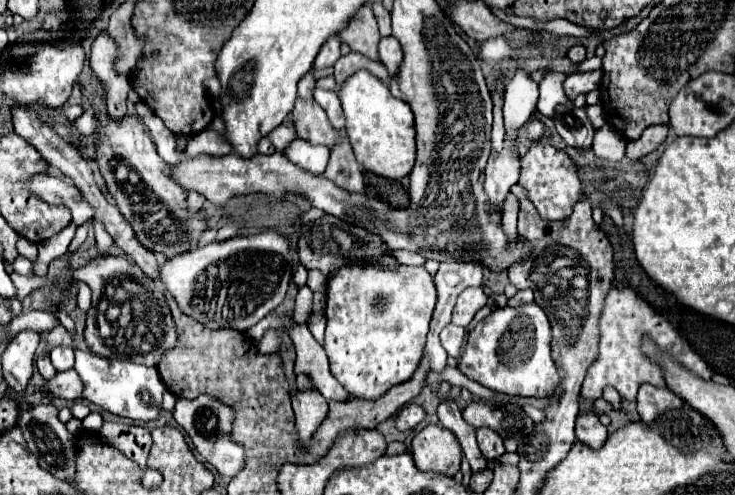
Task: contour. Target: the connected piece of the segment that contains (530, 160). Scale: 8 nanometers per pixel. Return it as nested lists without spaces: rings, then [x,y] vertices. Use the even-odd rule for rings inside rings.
[[[542,141],[532,143],[528,153],[522,157],[522,175],[518,183],[528,191],[530,201],[538,209],[540,217],[546,221],[560,221],[570,217],[572,207],[582,193],[582,179],[578,165],[574,165],[574,161],[564,151],[558,151]]]

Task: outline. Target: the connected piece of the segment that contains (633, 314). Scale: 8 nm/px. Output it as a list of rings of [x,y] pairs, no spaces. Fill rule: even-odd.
[[[610,289],[606,297],[606,307],[600,319],[600,355],[586,373],[586,379],[582,383],[582,397],[598,399],[602,397],[604,387],[614,387],[622,395],[622,399],[630,403],[630,401],[636,401],[638,387],[642,383],[664,387],[662,369],[652,365],[652,361],[648,361],[640,351],[640,339],[644,335],[650,335],[660,349],[670,353],[686,369],[694,369],[694,373],[698,373],[704,379],[712,375],[710,367],[702,361],[702,357],[692,351],[688,341],[682,339],[678,331],[662,315],[654,311],[652,305],[640,299],[632,289]]]

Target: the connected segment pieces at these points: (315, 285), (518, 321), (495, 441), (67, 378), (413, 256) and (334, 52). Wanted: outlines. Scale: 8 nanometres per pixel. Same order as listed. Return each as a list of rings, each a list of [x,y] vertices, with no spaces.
[[[308,271],[308,287],[316,293],[316,291],[320,291],[322,289],[322,285],[326,283],[326,277],[320,273],[320,271]]]
[[[536,303],[494,309],[492,315],[482,319],[468,335],[458,369],[468,379],[478,381],[482,387],[494,393],[518,397],[550,397],[554,385],[558,385],[556,365],[550,357],[550,341],[552,331],[548,317]]]
[[[480,427],[476,431],[476,439],[478,439],[478,447],[482,451],[482,455],[490,461],[498,459],[500,455],[504,455],[504,445],[502,445],[502,437],[490,429],[490,427]]]
[[[74,369],[62,371],[58,373],[54,379],[46,381],[46,389],[62,399],[82,399],[82,379],[78,377],[78,373]]]
[[[388,250],[388,255],[394,256],[402,265],[417,266],[425,263],[424,257],[419,253],[414,253],[408,250]]]
[[[332,35],[332,37],[326,41],[326,45],[322,45],[320,53],[316,55],[314,67],[316,67],[316,69],[332,67],[338,59],[340,59],[340,41],[338,41],[336,35]]]

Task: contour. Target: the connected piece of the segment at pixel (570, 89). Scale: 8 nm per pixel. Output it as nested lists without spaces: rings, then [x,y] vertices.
[[[602,69],[588,71],[588,73],[572,73],[564,81],[564,91],[570,99],[574,99],[580,93],[590,93],[590,91],[598,89],[600,83],[602,83]]]

